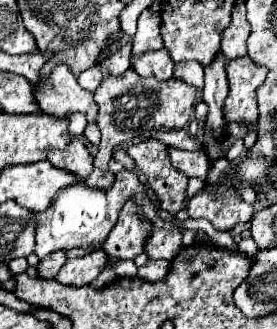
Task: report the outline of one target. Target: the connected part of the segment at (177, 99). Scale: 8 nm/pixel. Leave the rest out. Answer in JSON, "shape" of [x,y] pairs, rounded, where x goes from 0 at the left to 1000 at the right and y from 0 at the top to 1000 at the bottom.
{"shape":[[[458,210],[437,228],[401,228],[394,216],[372,216],[372,246],[357,252],[343,283],[343,313],[357,319],[350,380],[372,404],[372,422],[336,489],[336,526],[307,550],[307,562],[386,574],[408,556],[408,526],[394,520],[394,483],[408,471],[408,447],[444,435],[531,429],[545,404],[574,392],[617,398],[668,386],[711,319],[711,271],[653,240],[610,240],[610,246],[516,240],[480,210]]]}

